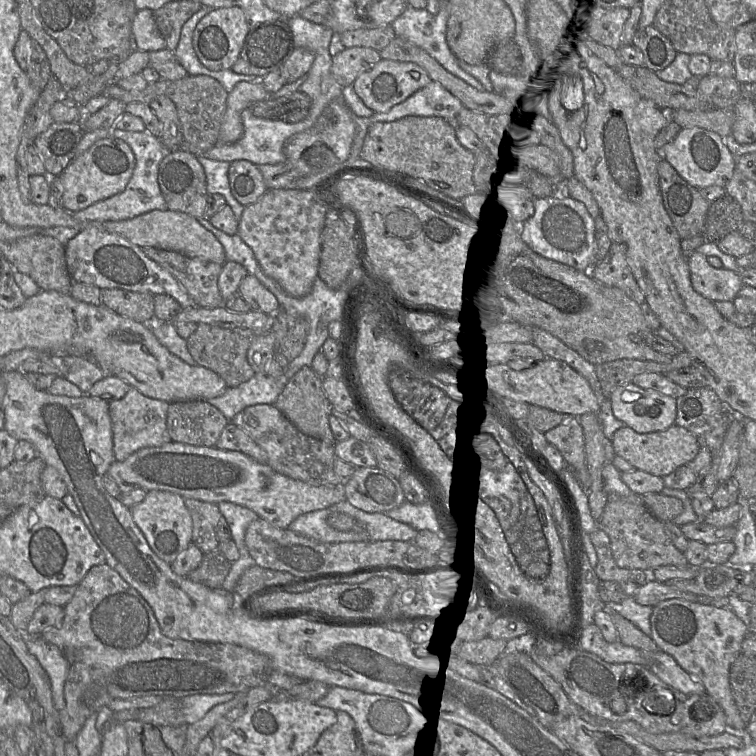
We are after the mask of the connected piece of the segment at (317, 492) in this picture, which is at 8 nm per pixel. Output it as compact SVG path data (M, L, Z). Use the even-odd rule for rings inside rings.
M175 441L139 449L124 461L114 460L107 474L118 485L121 494L142 488L147 492L168 491L183 498L216 504L231 502L249 508L259 518L280 529L287 529L302 514L346 500L344 486L311 485L285 476L240 451Z

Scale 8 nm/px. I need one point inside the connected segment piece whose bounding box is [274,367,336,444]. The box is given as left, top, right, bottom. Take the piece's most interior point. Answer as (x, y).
(303, 401)

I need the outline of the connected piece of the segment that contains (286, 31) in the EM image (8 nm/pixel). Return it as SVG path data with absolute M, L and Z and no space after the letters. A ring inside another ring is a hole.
M288 19L267 21L249 28L232 71L264 77L280 69L292 54L294 37Z

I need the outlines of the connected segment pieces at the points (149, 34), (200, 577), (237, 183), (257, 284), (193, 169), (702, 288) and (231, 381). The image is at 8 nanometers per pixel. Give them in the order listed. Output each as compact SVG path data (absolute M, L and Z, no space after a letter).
M150 9L136 12L132 23L132 37L135 39L139 51L154 52L167 48Z
M219 550L204 553L200 565L186 577L195 583L207 586L210 589L222 587L232 566L224 554Z
M250 161L232 162L228 176L232 195L245 207L255 203L268 190L258 166Z
M251 274L241 281L238 292L253 311L274 315L281 308L275 295Z
M186 149L167 153L158 166L158 184L167 208L186 213L195 218L205 217L208 200L206 176L198 157Z
M698 251L688 256L688 266L694 290L710 301L733 301L744 286L738 272L712 267Z
M199 323L196 331L186 339L186 342L188 351L198 365L217 373L227 387L236 387L255 375L247 360L247 352L254 336L254 331L247 328L224 329Z

